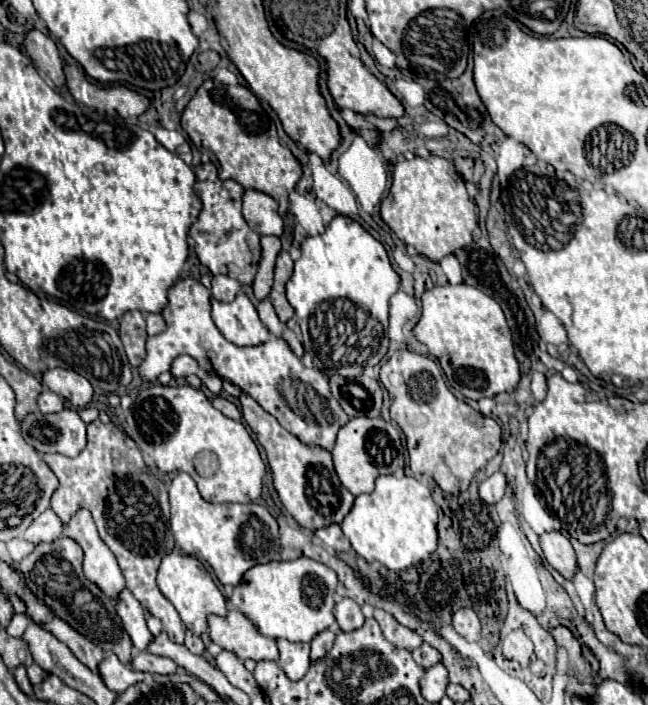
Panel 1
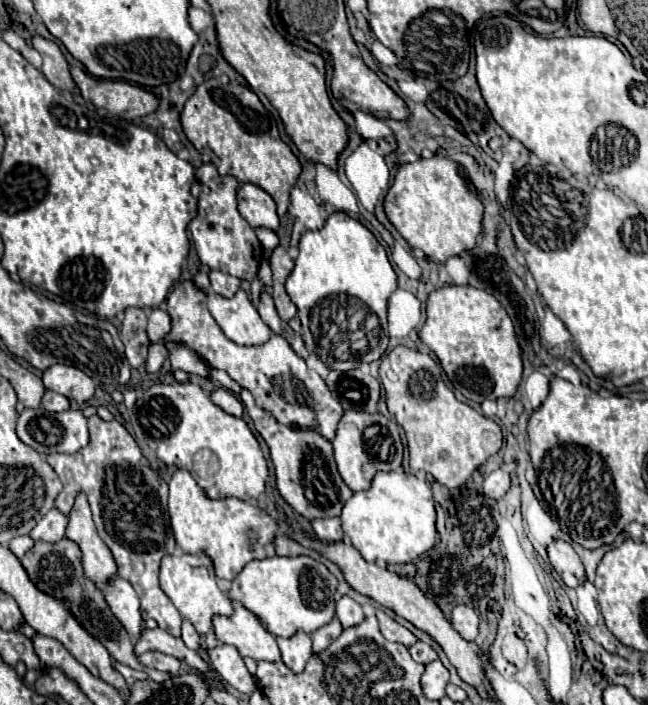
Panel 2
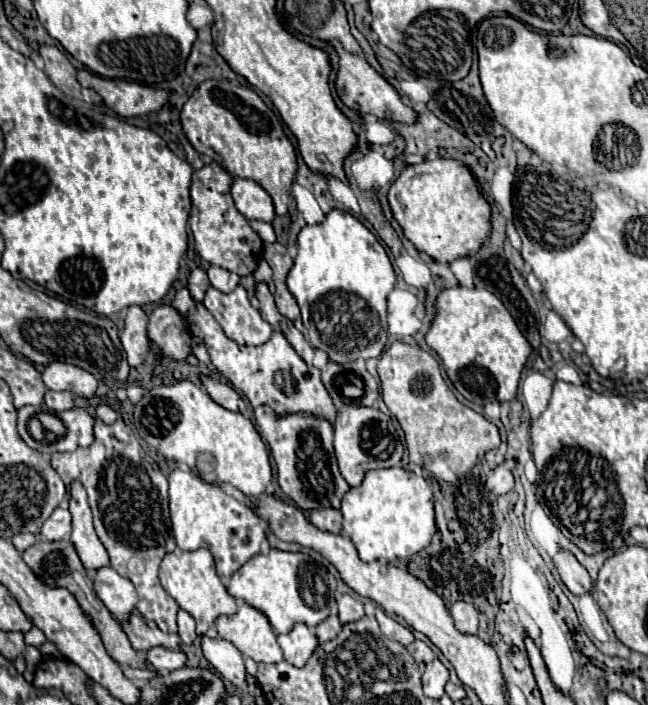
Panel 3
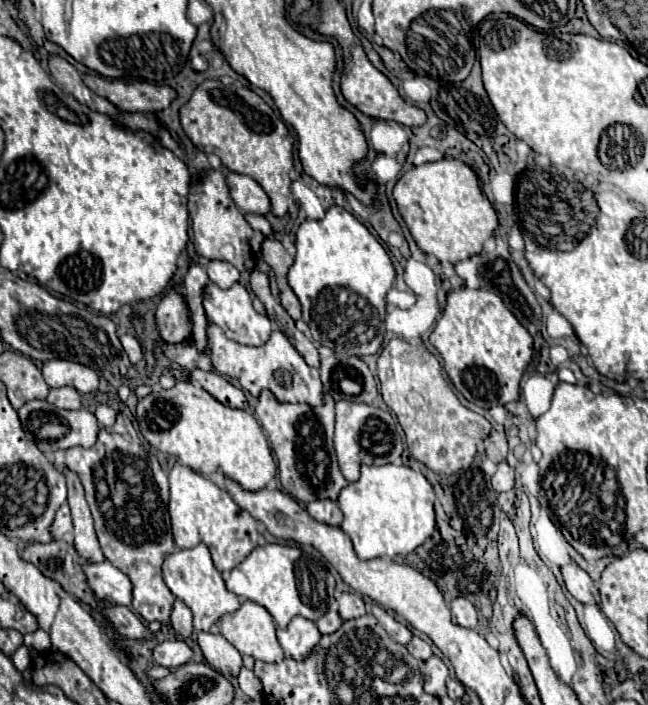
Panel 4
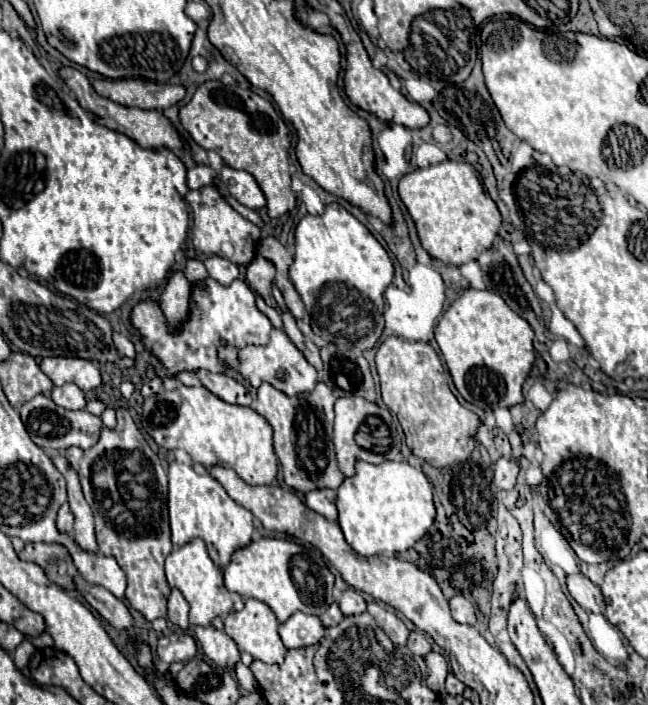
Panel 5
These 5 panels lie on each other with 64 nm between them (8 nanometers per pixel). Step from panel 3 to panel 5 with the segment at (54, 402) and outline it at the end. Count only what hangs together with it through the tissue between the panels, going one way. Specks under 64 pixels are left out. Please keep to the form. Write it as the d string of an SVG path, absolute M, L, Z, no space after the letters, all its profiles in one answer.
M64 384L60 388L54 388L52 400L68 410L84 410L86 408L86 396L76 384Z

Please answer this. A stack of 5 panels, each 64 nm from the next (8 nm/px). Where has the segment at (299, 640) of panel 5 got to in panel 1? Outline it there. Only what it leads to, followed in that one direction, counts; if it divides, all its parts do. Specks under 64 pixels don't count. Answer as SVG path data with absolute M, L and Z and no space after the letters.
M278 640L280 666L290 680L300 680L310 664L310 644L308 642L288 642Z

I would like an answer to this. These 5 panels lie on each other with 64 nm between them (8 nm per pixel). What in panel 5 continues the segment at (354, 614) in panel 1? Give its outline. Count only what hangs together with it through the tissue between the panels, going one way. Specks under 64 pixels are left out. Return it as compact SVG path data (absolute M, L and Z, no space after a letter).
M350 588L350 590L346 590L346 592L342 594L342 598L338 600L338 606L340 606L340 610L342 610L344 616L362 614L362 612L366 610L366 600L362 598L360 592L356 592L356 590Z

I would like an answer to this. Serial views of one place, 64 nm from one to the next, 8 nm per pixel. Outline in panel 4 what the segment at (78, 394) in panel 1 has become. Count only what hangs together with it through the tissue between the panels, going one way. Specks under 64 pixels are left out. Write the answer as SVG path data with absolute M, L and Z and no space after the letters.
M48 360L42 366L44 380L48 380L50 388L74 386L80 394L88 394L98 390L98 374L94 368L70 362L70 360Z

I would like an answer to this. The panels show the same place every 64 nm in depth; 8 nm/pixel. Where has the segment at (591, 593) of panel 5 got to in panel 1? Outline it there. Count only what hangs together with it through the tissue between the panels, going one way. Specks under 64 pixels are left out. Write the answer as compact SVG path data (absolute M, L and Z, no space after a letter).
M548 532L540 536L540 544L548 564L558 570L566 580L572 580L578 572L578 560L570 540L560 532Z

